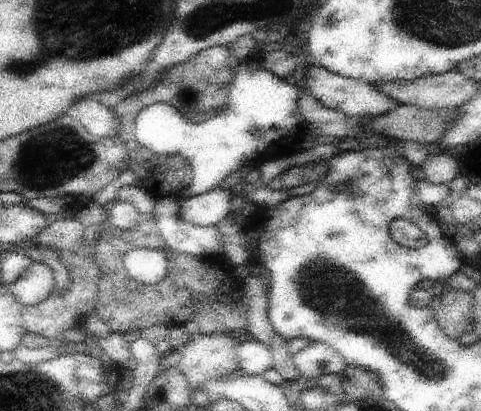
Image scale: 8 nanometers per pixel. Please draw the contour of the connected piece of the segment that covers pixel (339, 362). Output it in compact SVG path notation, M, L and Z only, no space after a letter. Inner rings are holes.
M312 341L306 345L296 356L294 364L301 376L314 379L316 382L324 374L341 374L348 368L348 362L332 346L326 343Z

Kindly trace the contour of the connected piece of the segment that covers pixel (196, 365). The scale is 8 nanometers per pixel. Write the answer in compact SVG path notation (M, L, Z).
M228 333L199 334L179 350L181 358L177 366L191 388L198 391L198 386L210 378L230 375L241 368L238 346Z

